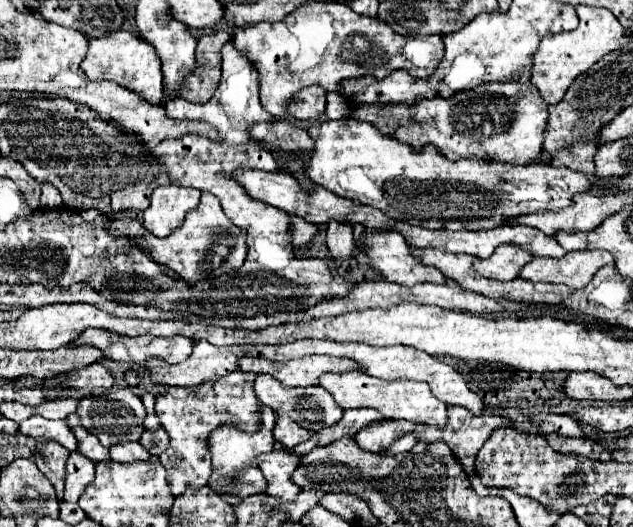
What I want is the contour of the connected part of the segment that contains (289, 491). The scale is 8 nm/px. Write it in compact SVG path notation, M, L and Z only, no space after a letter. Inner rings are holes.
M272 449L270 453L258 455L258 467L268 483L264 489L266 495L284 499L284 501L296 501L298 493L302 491L296 485L290 485L290 475L294 467L298 467L300 455L290 455L284 449Z

